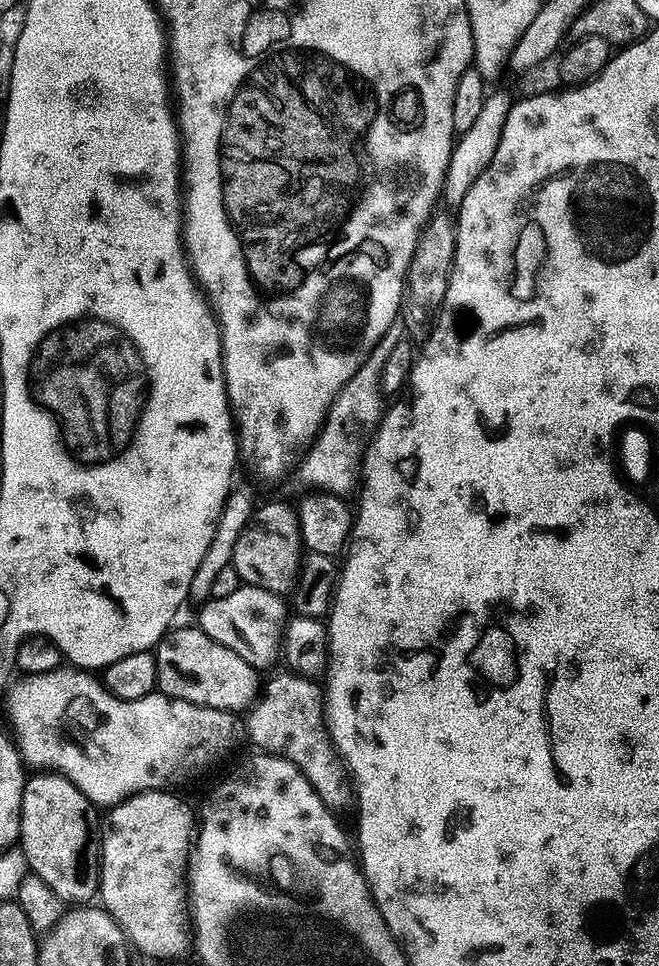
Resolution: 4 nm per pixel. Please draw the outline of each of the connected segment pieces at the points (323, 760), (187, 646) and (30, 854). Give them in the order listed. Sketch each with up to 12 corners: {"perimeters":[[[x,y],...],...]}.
{"perimeters":[[[283,670],[247,709],[257,749],[283,754],[328,808],[350,780],[322,688]],[[197,626],[156,645],[156,688],[240,714],[257,669]],[[66,777],[24,781],[19,851],[80,906],[100,886],[91,800]]]}

